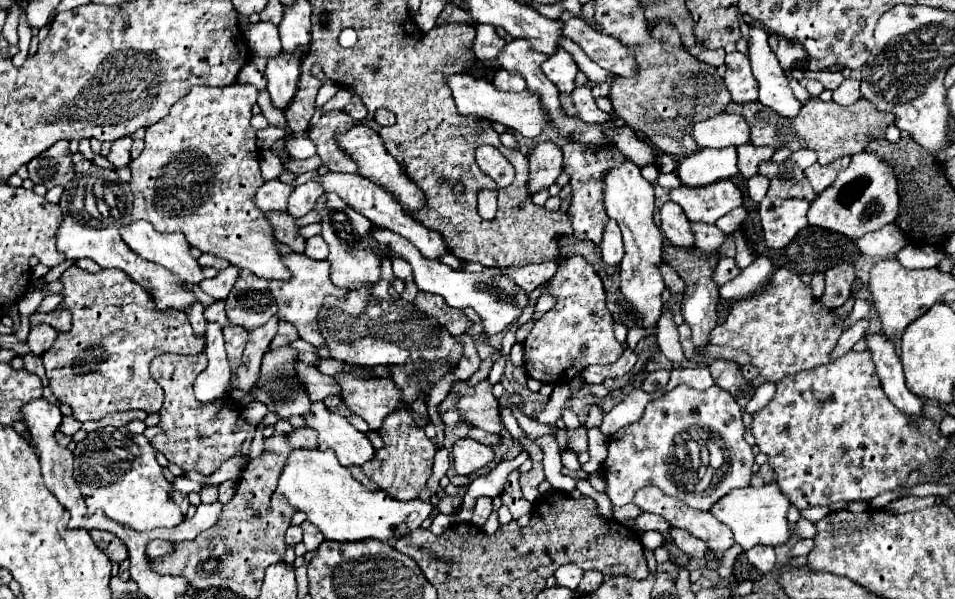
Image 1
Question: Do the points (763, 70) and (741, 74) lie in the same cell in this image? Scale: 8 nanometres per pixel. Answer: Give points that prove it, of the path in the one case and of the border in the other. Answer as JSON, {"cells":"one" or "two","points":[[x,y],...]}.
{"cells":"two","points":[[747,56],[751,64],[751,69],[754,78],[756,78],[756,80],[758,81],[758,101]]}

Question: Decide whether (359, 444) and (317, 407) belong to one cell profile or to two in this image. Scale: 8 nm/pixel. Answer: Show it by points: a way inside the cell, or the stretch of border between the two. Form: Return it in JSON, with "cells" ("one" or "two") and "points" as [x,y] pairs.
{"cells":"one","points":[[338,436]]}

